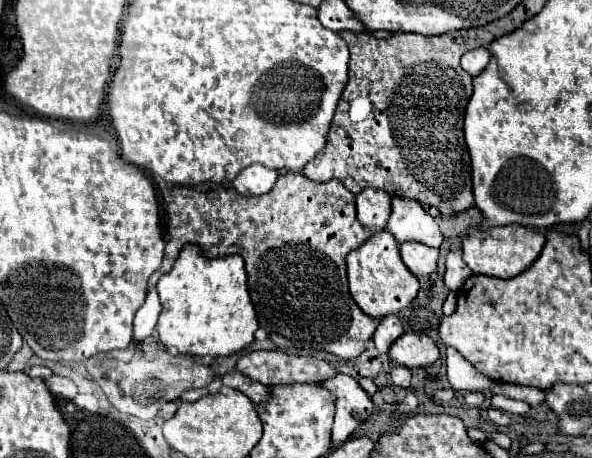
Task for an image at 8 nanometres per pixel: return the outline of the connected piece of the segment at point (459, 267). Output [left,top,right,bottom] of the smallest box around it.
[445,249,471,291]

